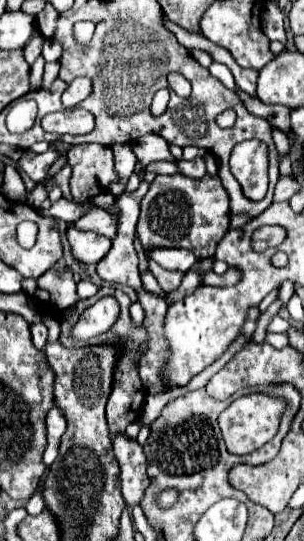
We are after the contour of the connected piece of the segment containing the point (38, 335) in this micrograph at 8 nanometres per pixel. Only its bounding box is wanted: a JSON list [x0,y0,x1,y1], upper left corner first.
[31,323,47,349]

